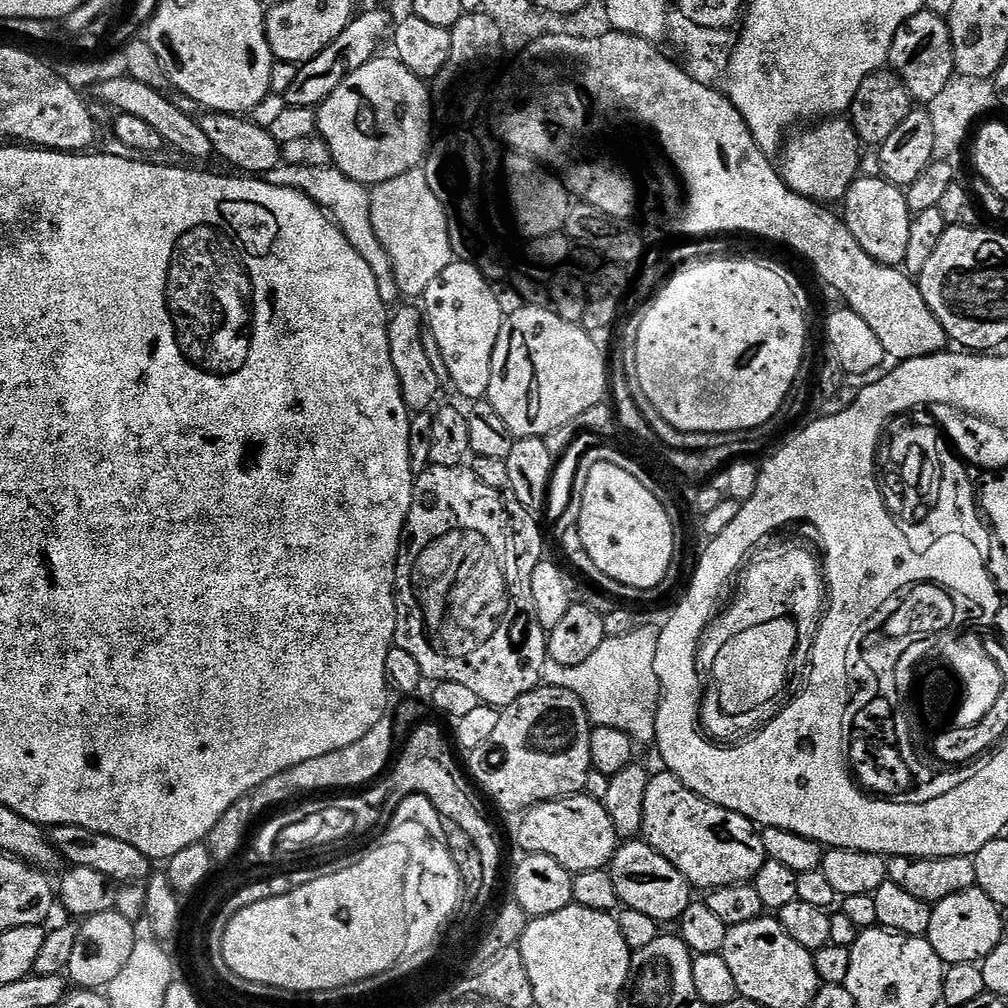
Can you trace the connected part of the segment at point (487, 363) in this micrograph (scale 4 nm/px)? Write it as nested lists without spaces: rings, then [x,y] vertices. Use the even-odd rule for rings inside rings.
[[[456,260],[446,266],[430,286],[426,286],[422,297],[426,332],[434,348],[436,343],[435,351],[442,368],[444,363],[447,383],[449,380],[456,387],[457,394],[465,396],[468,402],[483,401],[488,395],[494,346],[502,323],[496,292],[488,284],[491,284],[489,277],[483,276],[480,269],[465,260]]]

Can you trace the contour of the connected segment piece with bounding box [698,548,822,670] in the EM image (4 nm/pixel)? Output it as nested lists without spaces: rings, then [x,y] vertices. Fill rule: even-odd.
[[[788,548],[777,556],[754,560],[743,569],[744,577],[740,580],[736,597],[727,601],[723,611],[704,631],[698,645],[698,664],[701,669],[711,670],[722,646],[752,626],[788,617],[803,626],[812,620],[812,616],[816,616],[816,581],[822,578],[822,568],[817,557],[815,560],[804,548]]]

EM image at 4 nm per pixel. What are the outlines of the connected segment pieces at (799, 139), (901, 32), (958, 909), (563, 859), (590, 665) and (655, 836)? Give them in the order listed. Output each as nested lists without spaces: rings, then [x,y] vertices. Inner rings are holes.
[[[828,118],[809,128],[812,128],[809,132],[796,137],[793,135],[783,145],[782,175],[793,192],[802,194],[808,200],[814,200],[818,204],[832,206],[835,205],[835,200],[836,203],[843,201],[861,175],[862,141],[857,136],[856,129],[844,118]]]
[[[927,10],[910,18],[898,30],[898,34],[894,34],[888,64],[904,83],[913,101],[920,106],[929,106],[957,75],[947,19]]]
[[[974,887],[932,905],[926,938],[945,965],[980,964],[1005,939],[1002,934],[1004,919],[994,901],[981,888]]]
[[[581,794],[563,796],[560,800],[548,800],[544,804],[536,804],[519,817],[520,825],[516,828],[516,840],[520,843],[520,852],[524,854],[546,854],[546,858],[554,858],[567,872],[589,872],[604,870],[612,863],[618,847],[618,837],[614,830],[614,822],[610,822],[610,814],[606,814],[603,803]]]
[[[655,627],[634,630],[622,638],[605,638],[602,646],[582,662],[582,666],[563,668],[545,664],[545,685],[570,690],[584,703],[589,721],[601,728],[625,733],[637,745],[651,745],[656,738],[656,715],[660,705],[660,679],[656,673],[659,631]]]
[[[667,770],[653,775],[646,788],[646,802],[642,808],[644,819],[643,839],[662,856],[671,862],[692,885],[693,889],[711,890],[726,888],[731,884],[746,884],[755,881],[758,870],[762,870],[764,847],[757,825],[742,814],[734,814],[722,806],[714,806],[694,794],[678,777]]]

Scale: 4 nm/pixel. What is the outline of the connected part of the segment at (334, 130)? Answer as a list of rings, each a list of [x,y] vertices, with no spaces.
[[[377,55],[361,69],[348,74],[341,85],[319,104],[315,113],[318,136],[329,147],[331,163],[342,174],[346,174],[347,178],[365,186],[390,182],[390,178],[398,178],[398,174],[406,174],[412,168],[421,167],[433,143],[434,96],[429,85],[419,80],[410,70],[406,70],[400,60],[388,56]]]

